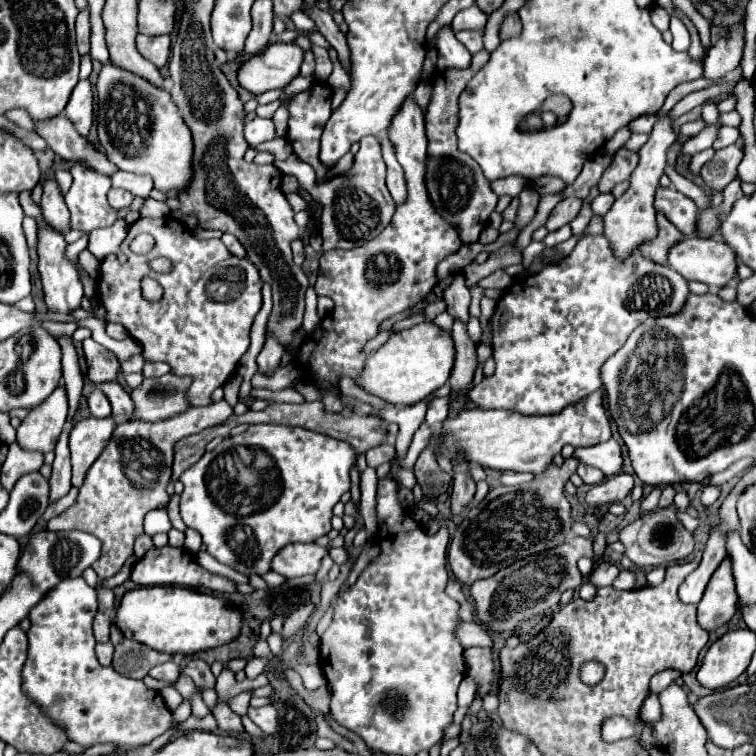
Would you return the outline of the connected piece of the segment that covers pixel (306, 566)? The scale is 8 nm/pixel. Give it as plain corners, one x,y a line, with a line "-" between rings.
293,542
293,544
283,546
283,550
279,550
279,556
271,560
271,570
285,578
315,574
325,554
327,550
323,546

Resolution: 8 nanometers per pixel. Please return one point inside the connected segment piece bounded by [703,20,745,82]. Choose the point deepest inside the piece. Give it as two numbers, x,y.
723,57

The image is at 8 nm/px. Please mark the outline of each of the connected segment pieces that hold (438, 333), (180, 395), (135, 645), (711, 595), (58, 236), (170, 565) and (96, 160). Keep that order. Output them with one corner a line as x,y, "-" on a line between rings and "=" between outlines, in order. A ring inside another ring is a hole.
423,322
423,324
417,324
413,328
407,328
407,330
393,334
377,352
369,354
367,366
363,368
357,382
369,394
375,394
375,396
379,396
379,398
383,398
395,406
411,406
411,404
425,400
429,394
439,390
449,380
453,362
455,362
455,344
453,344
451,334
441,330
435,322
=
165,374
161,378
147,378
141,386
131,390
135,402
135,420
159,422
171,416
177,416
189,408
185,394
191,384
191,378
179,378
=
111,624
111,642
115,646
113,668
127,678
141,680
153,666
173,660
171,654
157,652
145,644
139,644
137,640
125,638
115,624
=
725,558
711,576
701,602
697,604
697,618
705,632
725,626
737,612
737,592
731,572
731,560
=
43,220
43,224
37,226
37,234
39,234
39,248
37,248
37,252
39,252
39,274
41,274
41,282
43,282
43,290
45,290
47,308
51,312
69,314
71,310
75,310
81,304
81,298
83,298
83,284
79,280
79,272
75,268
75,262
65,256
67,242
65,242
61,232
55,232
55,228
51,228
=
171,544
161,546
161,548
153,546
151,550
147,550
145,556
139,558
137,564
133,566
131,580
139,586
187,586
187,588
205,588
205,590
213,590
219,594
235,592
235,584
229,578
207,572
205,568
197,564
197,558
189,550
173,548
=
61,114
55,116
51,120
43,120
43,122
35,122
37,124
37,134
43,136
49,144
49,148
59,154
65,160
79,160
91,168
95,168
97,172
103,174
115,174
119,168
115,168
115,164
111,164
107,160
107,156
99,150
95,150
87,138
79,136
79,132
73,128
73,124

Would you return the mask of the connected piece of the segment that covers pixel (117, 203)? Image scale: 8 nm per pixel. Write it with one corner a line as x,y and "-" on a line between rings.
111,188
111,190
109,190
109,204
111,204
115,210
129,206
131,200
133,200
133,194
127,192
127,190
121,190
121,188

